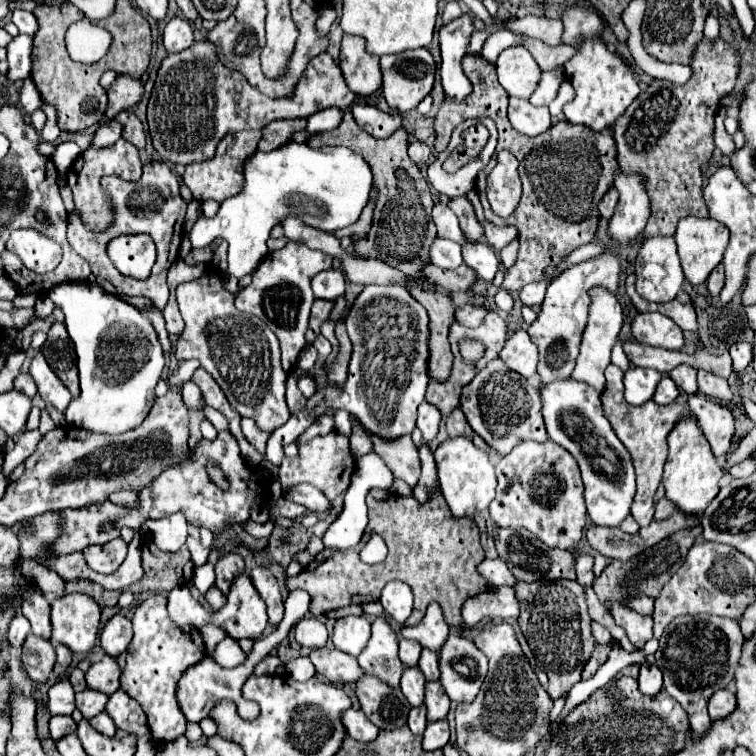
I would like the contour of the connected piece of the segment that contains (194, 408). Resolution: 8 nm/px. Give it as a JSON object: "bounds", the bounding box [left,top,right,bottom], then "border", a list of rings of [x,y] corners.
{"bounds":[180,380,206,412],"border":[[[188,380],[188,382],[182,384],[180,394],[182,394],[182,402],[184,402],[184,406],[186,406],[190,412],[202,412],[202,410],[206,408],[204,396],[202,396],[200,388],[198,388],[192,380]]]}

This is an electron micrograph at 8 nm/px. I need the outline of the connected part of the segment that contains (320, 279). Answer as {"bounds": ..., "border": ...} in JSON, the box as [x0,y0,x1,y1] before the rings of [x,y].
{"bounds":[312,268,346,302],"border":[[[338,268],[324,270],[312,278],[314,296],[322,300],[332,300],[332,302],[338,300],[344,294],[344,286],[346,286],[346,278]]]}

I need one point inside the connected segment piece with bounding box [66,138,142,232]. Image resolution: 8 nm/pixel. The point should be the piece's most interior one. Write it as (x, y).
(122, 159)

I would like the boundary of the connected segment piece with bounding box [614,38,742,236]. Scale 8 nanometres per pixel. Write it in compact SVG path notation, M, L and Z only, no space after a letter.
M706 38L702 44L698 44L698 52L694 52L692 60L692 78L684 86L674 86L670 82L654 80L642 96L630 108L614 122L614 140L618 148L618 164L620 172L632 174L638 172L646 178L646 188L650 196L650 220L646 226L648 236L674 236L676 224L684 216L708 216L706 202L702 198L702 162L708 162L712 150L714 150L714 116L720 108L722 94L732 92L738 76L738 64L740 64L742 52L736 50L732 44L718 38L716 42L708 42Z

